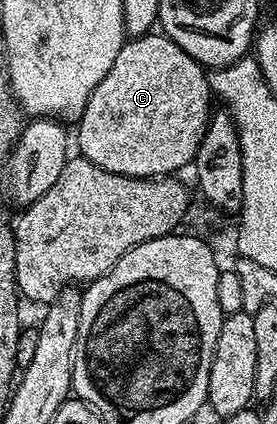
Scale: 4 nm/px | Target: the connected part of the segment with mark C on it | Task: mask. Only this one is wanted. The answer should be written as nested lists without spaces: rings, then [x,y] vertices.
[[[149,34],[125,39],[122,50],[118,50],[118,58],[114,58],[114,66],[110,66],[110,70],[106,70],[106,78],[102,78],[102,82],[98,82],[98,86],[94,86],[94,90],[84,107],[84,112],[80,115],[78,121],[80,129],[74,132],[75,143],[76,140],[80,143],[79,155],[90,162],[94,162],[94,166],[98,166],[102,170],[123,176],[164,178],[169,174],[179,173],[176,172],[179,168],[188,168],[196,159],[196,151],[203,140],[203,135],[206,134],[209,117],[214,112],[212,100],[214,101],[214,93],[208,84],[208,72],[204,65],[199,64],[190,54],[186,54],[186,50],[179,48],[170,37],[163,34]]]

